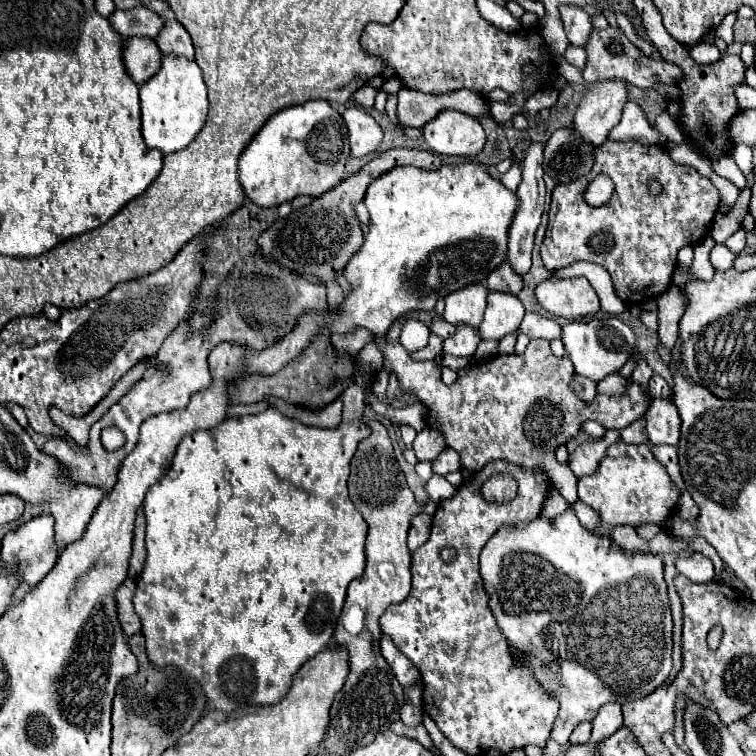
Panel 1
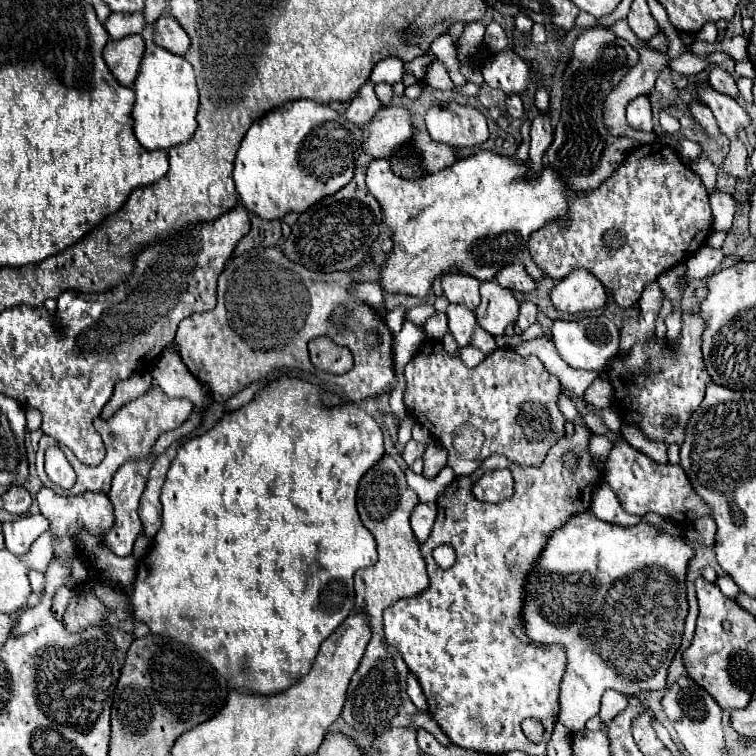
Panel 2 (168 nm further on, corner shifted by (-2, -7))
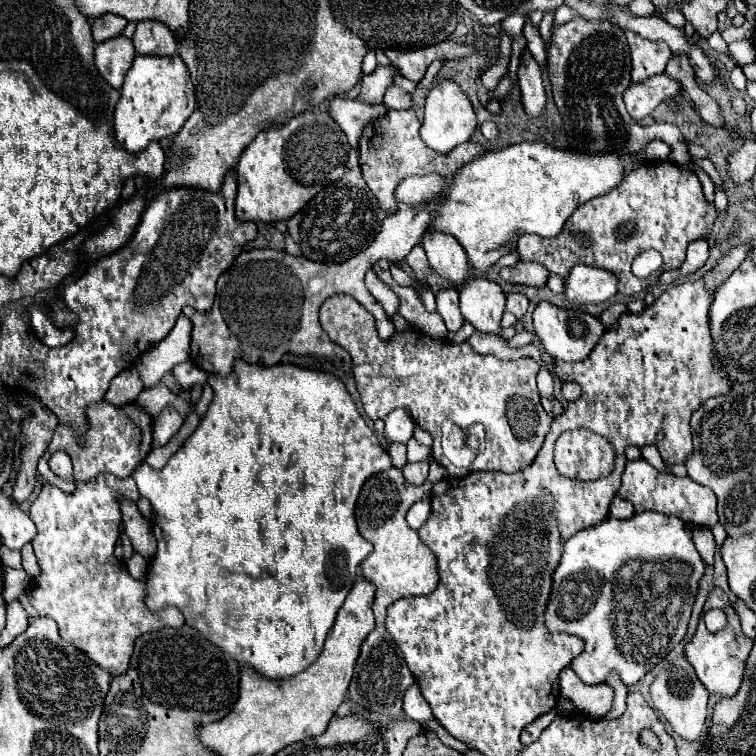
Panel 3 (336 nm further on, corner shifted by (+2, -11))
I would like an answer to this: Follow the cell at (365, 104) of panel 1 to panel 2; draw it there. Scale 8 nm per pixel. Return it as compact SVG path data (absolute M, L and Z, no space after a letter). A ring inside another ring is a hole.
M376 84L376 94L378 94L378 98L380 98L380 102L384 104L384 106L388 106L390 102L392 102L392 98L394 98L394 92L392 92L392 86L390 84Z

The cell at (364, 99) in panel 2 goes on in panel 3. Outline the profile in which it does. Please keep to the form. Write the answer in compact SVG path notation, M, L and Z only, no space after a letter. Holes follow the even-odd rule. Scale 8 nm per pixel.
M378 66L372 74L362 76L358 100L364 104L370 104L370 106L382 104L382 96L388 86L392 86L392 68Z

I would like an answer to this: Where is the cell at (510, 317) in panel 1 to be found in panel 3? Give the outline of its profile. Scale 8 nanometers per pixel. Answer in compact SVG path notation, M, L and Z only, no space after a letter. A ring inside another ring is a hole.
M470 278L462 288L460 288L460 310L464 320L468 320L478 332L484 334L496 334L496 336L506 336L502 334L500 320L506 308L506 294L496 282L490 282L486 278Z

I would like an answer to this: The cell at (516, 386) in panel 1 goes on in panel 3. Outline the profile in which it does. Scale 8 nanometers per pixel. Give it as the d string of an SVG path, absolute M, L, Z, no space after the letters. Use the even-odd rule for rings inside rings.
M336 294L322 304L320 324L332 342L340 344L344 350L350 352L356 386L358 386L366 414L372 420L376 420L376 418L384 418L386 414L390 414L396 408L408 410L412 420L420 428L424 428L426 432L432 434L432 438L434 438L432 456L440 466L444 466L450 472L450 476L456 476L456 468L452 464L448 464L448 460L444 458L442 434L452 426L460 426L462 430L480 426L480 430L482 430L484 448L472 460L470 472L474 472L474 470L520 472L536 460L536 456L544 444L544 438L550 432L552 416L546 414L546 410L540 404L540 396L538 396L538 388L536 388L536 376L540 372L540 366L532 358L500 360L496 356L480 356L476 352L472 352L472 348L466 342L450 344L446 340L434 340L414 328L396 332L390 340L382 342L376 334L374 318L370 316L370 312L366 312L366 308L362 308L362 304L358 304L354 298L346 296L346 294Z

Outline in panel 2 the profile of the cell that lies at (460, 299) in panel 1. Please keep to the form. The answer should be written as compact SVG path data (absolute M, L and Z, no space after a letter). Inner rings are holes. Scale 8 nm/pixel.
M464 272L442 274L444 296L452 304L464 304L470 310L476 310L476 306L480 302L478 286L480 286L480 280L474 280L472 276L466 276Z

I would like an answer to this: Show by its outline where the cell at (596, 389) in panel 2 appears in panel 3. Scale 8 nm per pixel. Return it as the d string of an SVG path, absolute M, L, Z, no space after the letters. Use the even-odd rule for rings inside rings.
M568 382L568 384L562 386L562 396L564 396L568 402L574 402L574 400L578 400L578 398L582 396L582 388L580 388L578 384L574 384L574 382Z

